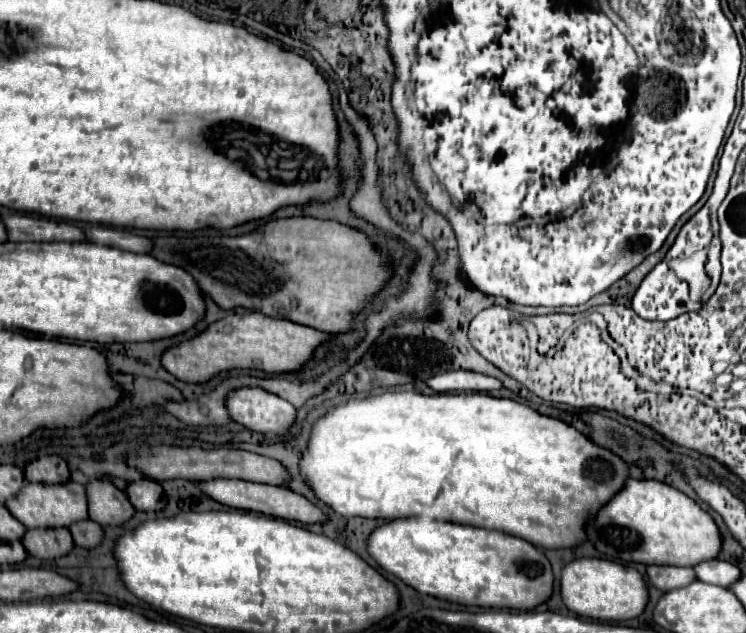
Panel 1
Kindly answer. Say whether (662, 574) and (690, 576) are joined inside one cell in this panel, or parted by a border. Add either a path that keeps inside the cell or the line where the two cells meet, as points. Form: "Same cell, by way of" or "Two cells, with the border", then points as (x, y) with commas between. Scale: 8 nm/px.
Same cell, by way of (676, 576)

